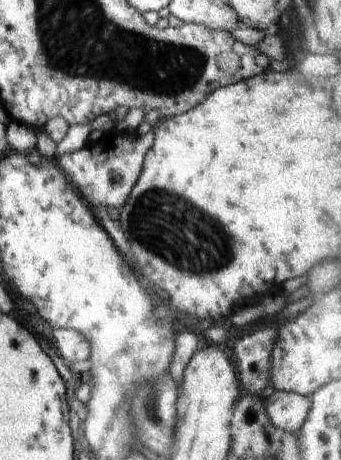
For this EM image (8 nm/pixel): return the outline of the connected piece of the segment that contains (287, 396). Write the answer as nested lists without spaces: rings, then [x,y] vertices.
[[[273,392],[265,400],[265,412],[271,424],[285,432],[298,433],[311,410],[310,398],[293,392]]]

